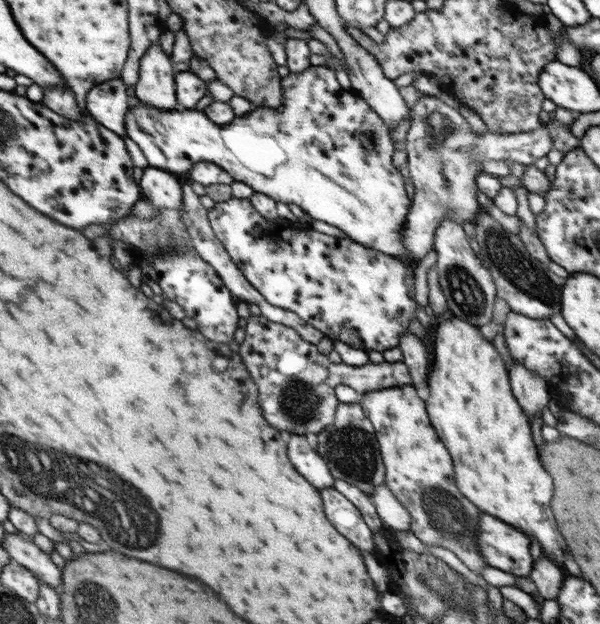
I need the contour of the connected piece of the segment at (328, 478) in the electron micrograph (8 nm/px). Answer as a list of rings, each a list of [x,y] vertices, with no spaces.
[[[291,434],[289,455],[293,455],[293,463],[297,463],[297,471],[319,489],[334,488],[337,481],[332,475],[327,460],[316,450],[311,438]]]

